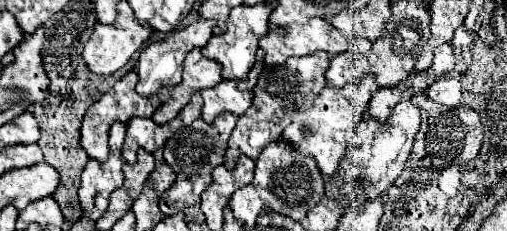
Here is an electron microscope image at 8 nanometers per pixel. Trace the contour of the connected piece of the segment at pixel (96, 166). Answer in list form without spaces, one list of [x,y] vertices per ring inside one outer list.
[[[112,153],[106,163],[98,163],[94,159],[88,161],[84,173],[82,173],[82,183],[78,189],[78,199],[80,199],[80,207],[84,213],[90,213],[94,207],[94,197],[96,193],[104,193],[110,195],[114,189],[118,189],[124,181],[122,175],[122,157],[120,153]]]

